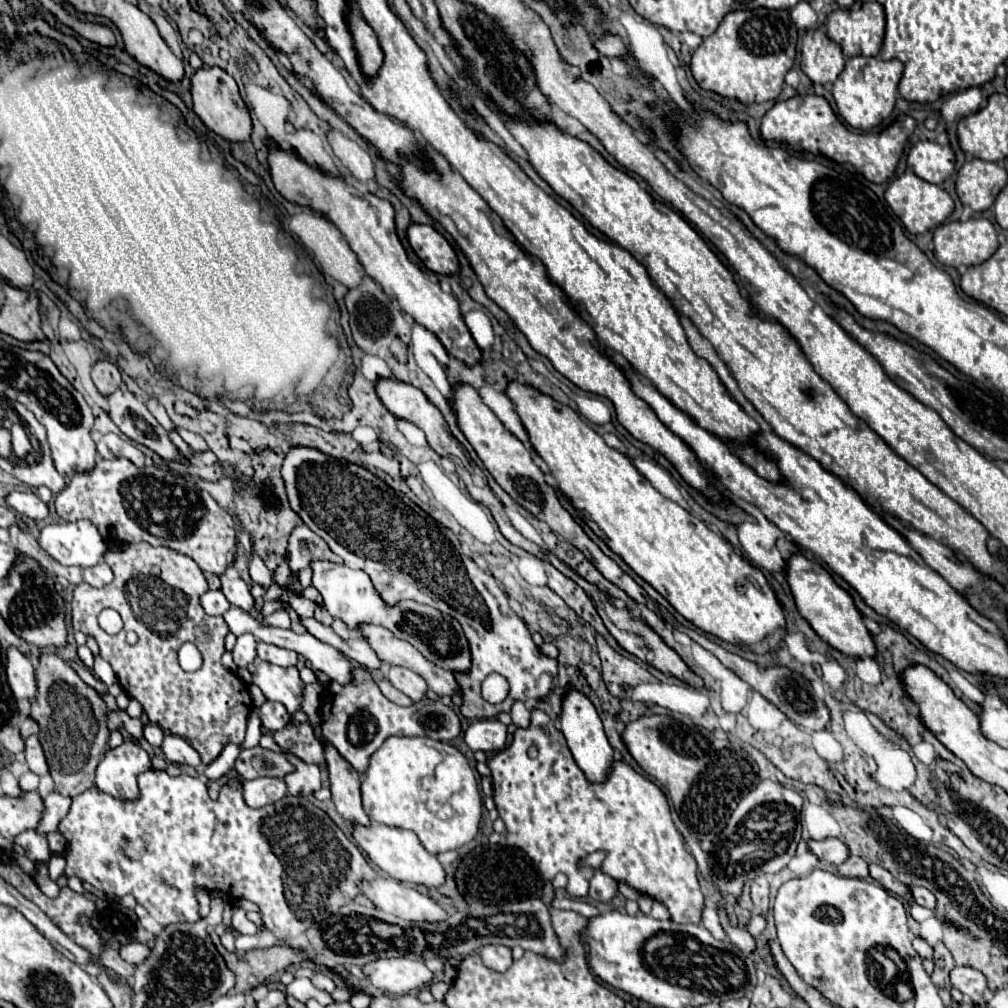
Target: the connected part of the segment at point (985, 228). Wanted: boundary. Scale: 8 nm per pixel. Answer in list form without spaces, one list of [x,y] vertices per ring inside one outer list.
[[[985,218],[947,222],[933,232],[935,256],[945,266],[973,266],[985,262],[997,250],[997,232]]]

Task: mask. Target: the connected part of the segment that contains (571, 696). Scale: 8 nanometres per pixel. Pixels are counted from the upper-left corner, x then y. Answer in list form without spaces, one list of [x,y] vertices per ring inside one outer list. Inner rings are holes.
[[[567,686],[567,694],[561,700],[561,732],[569,744],[569,750],[577,762],[577,766],[585,772],[591,782],[603,782],[605,774],[609,774],[609,762],[613,762],[613,748],[603,732],[601,718],[593,706],[593,702],[575,686]]]

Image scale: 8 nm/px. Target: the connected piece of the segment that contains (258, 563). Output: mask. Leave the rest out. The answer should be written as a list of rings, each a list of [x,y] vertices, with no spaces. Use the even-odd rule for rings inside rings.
[[[253,552],[253,554],[251,554],[249,572],[251,572],[253,582],[257,582],[257,584],[261,584],[261,586],[269,588],[269,584],[271,584],[271,572],[267,570],[267,566],[265,566],[263,558],[261,558],[257,552]]]

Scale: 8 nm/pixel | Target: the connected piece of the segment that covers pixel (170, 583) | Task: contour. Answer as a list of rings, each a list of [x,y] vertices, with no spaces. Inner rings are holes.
[[[147,542],[129,544],[125,550],[107,550],[103,558],[105,558],[105,562],[111,566],[115,578],[113,578],[111,584],[107,584],[107,586],[103,586],[103,588],[93,588],[93,586],[87,586],[87,584],[77,584],[77,586],[75,586],[75,590],[73,590],[73,628],[75,628],[75,630],[81,630],[83,634],[93,634],[93,636],[97,638],[97,644],[99,644],[99,648],[101,648],[101,656],[113,666],[113,670],[115,670],[115,674],[117,674],[121,686],[125,688],[125,692],[143,706],[143,712],[147,714],[149,722],[151,722],[151,724],[157,724],[159,728],[163,728],[163,730],[169,732],[169,734],[177,734],[177,736],[189,740],[191,746],[201,754],[203,764],[213,762],[213,760],[221,754],[221,750],[223,750],[225,744],[229,744],[229,742],[233,742],[233,744],[243,744],[243,740],[245,740],[245,730],[247,730],[247,718],[249,718],[249,714],[251,714],[251,694],[249,694],[247,684],[241,682],[241,678],[239,678],[237,674],[233,674],[231,670],[227,670],[227,668],[221,664],[221,656],[223,656],[223,652],[225,652],[223,640],[225,640],[225,634],[229,632],[229,628],[227,628],[227,622],[225,622],[221,616],[207,616],[205,610],[203,610],[201,604],[199,604],[199,596],[201,596],[203,592],[207,592],[209,588],[207,588],[207,580],[205,580],[201,568],[197,566],[197,562],[195,562],[193,558],[189,558],[189,556],[185,556],[185,554],[181,554],[181,552],[177,552],[177,550],[163,548],[163,546],[155,548],[155,546],[147,544]],[[103,608],[113,608],[113,610],[117,610],[117,612],[121,614],[121,618],[123,618],[123,622],[125,622],[121,634],[109,636],[107,632],[103,632],[103,630],[97,626],[97,614],[99,614]],[[129,630],[137,634],[137,642],[135,642],[135,644],[129,644],[129,642],[127,642],[127,632],[129,632]],[[185,642],[193,642],[193,644],[199,648],[199,652],[203,654],[203,666],[201,666],[201,670],[197,670],[197,672],[185,672],[185,670],[181,670],[181,666],[179,666],[179,662],[177,662],[177,650],[179,650],[181,644],[185,644]]]

